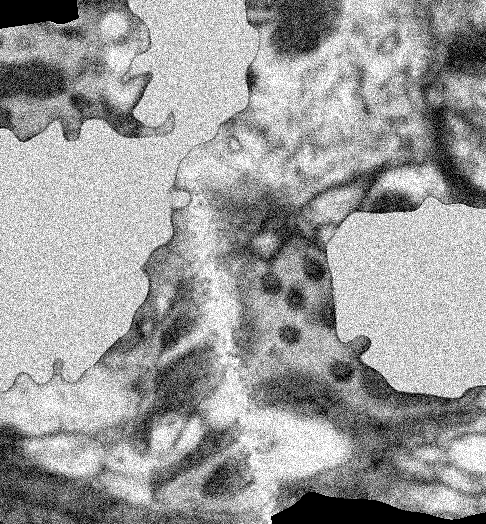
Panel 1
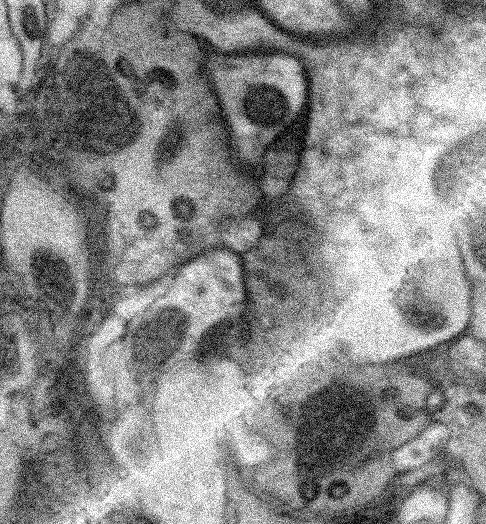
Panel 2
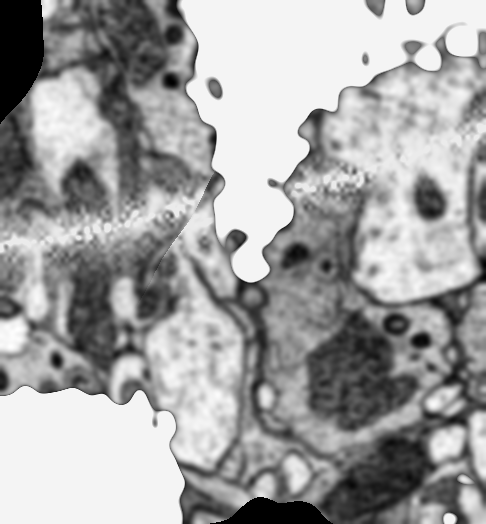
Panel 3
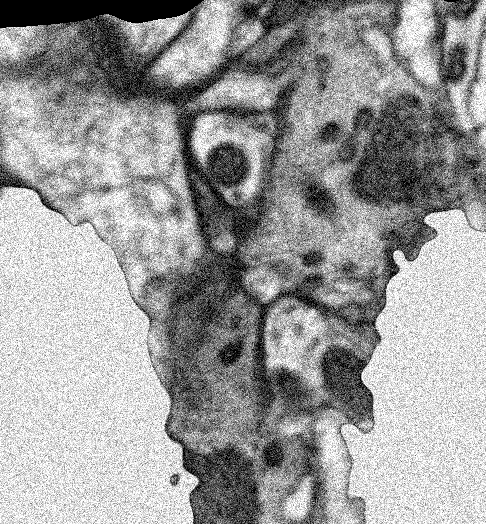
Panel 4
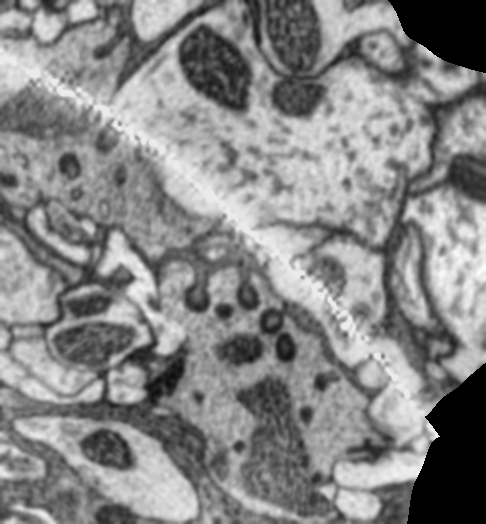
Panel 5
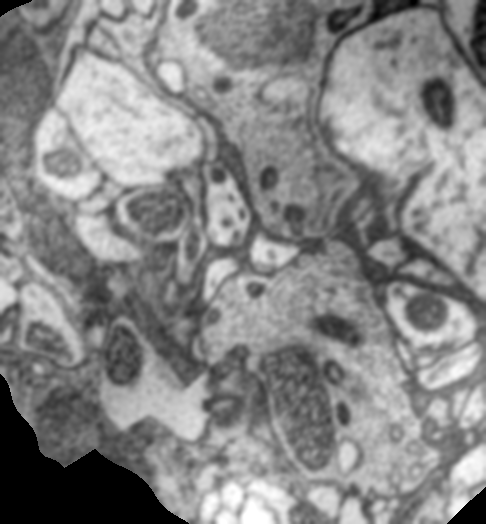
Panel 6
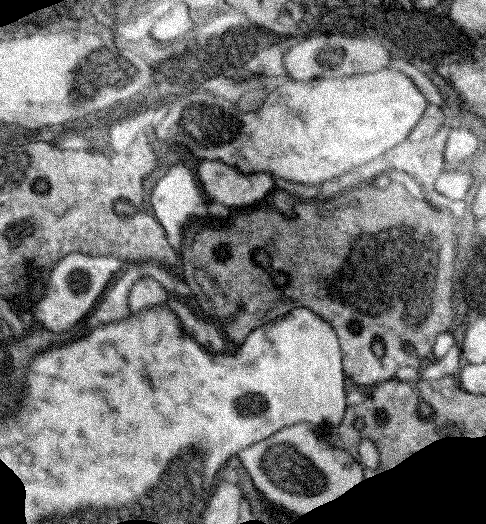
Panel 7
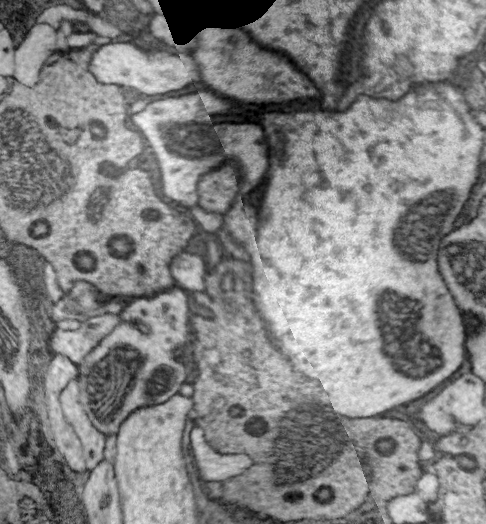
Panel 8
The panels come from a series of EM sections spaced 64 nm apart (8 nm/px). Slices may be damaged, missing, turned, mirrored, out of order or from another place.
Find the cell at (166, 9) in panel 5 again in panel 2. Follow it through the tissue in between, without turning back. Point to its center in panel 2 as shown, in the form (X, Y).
(468, 351)

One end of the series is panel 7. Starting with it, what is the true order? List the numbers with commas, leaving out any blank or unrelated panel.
7, 3, 6, 4, 2, 8, 1, 5

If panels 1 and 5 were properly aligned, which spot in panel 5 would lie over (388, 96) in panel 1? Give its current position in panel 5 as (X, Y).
(373, 182)

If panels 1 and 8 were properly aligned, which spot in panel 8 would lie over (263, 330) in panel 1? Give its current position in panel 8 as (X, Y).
(96, 288)

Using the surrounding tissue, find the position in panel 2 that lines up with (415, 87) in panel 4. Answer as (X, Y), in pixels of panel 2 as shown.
(73, 40)

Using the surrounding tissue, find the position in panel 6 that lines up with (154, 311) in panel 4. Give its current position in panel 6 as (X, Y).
(369, 180)

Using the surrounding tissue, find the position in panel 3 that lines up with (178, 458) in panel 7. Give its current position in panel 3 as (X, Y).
(477, 111)

